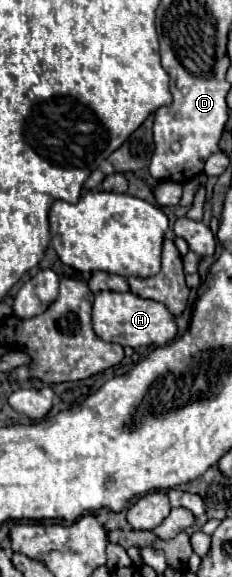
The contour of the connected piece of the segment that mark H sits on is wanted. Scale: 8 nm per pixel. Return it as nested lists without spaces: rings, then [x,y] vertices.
[[[100,292],[96,294],[92,306],[92,324],[94,332],[106,340],[116,342],[120,346],[150,346],[150,344],[166,344],[176,336],[176,322],[168,308],[156,300],[140,298],[132,292]]]

